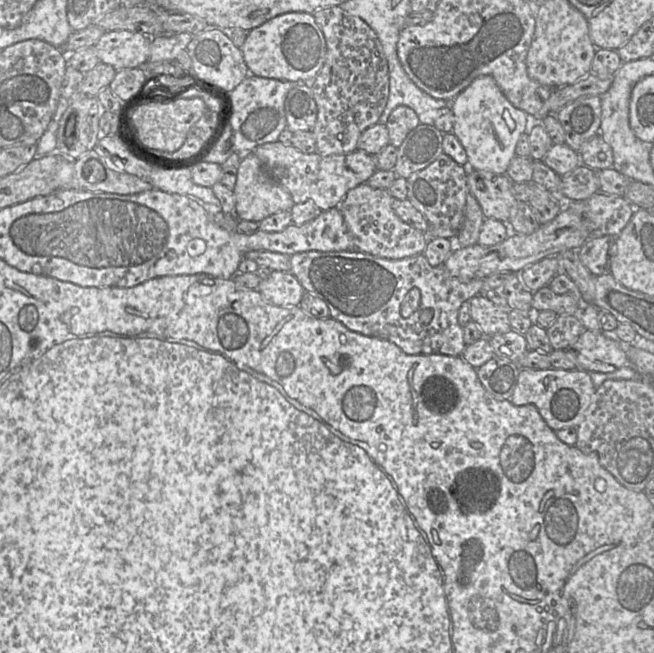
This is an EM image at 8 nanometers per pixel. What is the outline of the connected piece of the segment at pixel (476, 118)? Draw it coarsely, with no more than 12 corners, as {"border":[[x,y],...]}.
{"border":[[489,75],[452,100],[468,168],[506,174],[529,115]]}

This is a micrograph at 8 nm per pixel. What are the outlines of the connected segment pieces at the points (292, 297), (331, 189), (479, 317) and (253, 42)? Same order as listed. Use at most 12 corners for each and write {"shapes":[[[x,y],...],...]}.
{"shapes":[[[272,271],[259,283],[262,297],[299,306],[304,289],[291,272]],[[277,141],[253,153],[295,204],[338,207],[375,157],[321,156]],[[483,294],[469,300],[484,337],[510,331],[509,311]],[[281,14],[241,49],[255,76],[311,82],[327,58],[314,15]]]}

